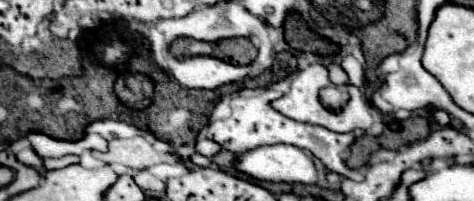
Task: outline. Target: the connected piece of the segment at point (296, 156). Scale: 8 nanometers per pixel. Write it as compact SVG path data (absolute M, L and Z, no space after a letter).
M263 145L239 155L237 169L259 181L317 183L317 169L311 155L293 145Z

